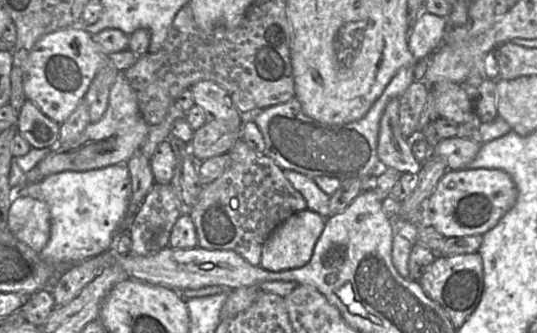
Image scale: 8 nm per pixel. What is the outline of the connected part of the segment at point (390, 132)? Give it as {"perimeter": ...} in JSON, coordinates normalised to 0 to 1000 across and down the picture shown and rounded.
{"perimeter":[[[743,294],[723,303],[706,375],[702,465],[708,486],[745,520],[778,523],[786,489],[771,471],[764,420],[747,396]]]}

